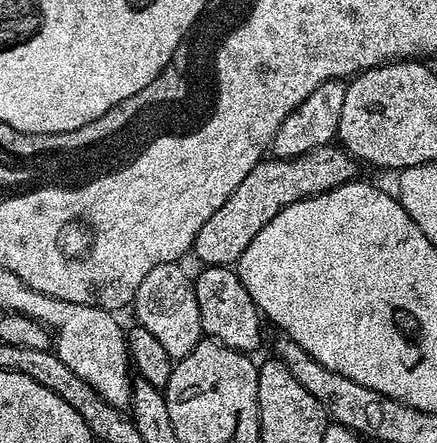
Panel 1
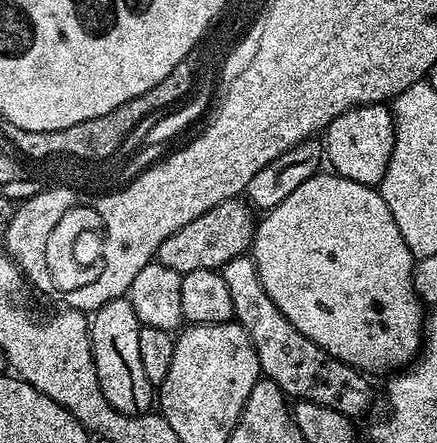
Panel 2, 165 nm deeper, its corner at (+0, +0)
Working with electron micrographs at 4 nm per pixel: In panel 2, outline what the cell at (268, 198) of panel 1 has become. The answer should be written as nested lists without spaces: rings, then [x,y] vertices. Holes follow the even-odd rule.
[[[233,198],[218,202],[206,214],[198,214],[194,222],[186,222],[182,230],[174,230],[156,251],[155,263],[170,266],[170,270],[181,274],[190,270],[207,268],[223,269],[226,262],[245,255],[252,247],[254,231],[253,209],[243,199]]]

